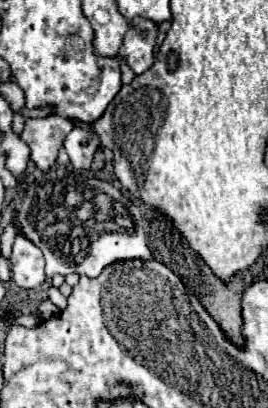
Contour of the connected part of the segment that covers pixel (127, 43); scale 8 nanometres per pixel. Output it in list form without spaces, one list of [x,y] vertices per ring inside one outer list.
[[[142,16],[130,20],[130,26],[120,46],[120,56],[136,74],[146,72],[154,64],[154,48],[158,44],[158,34],[160,30],[156,22]]]

